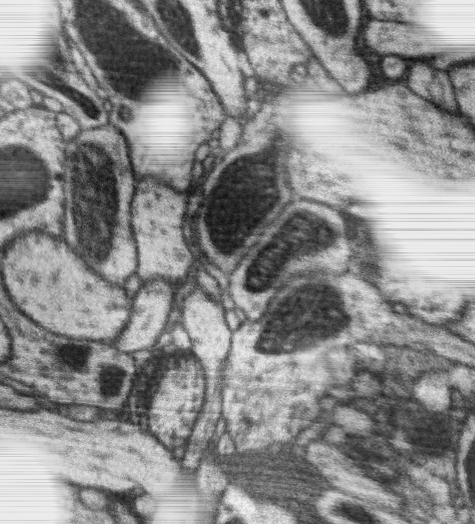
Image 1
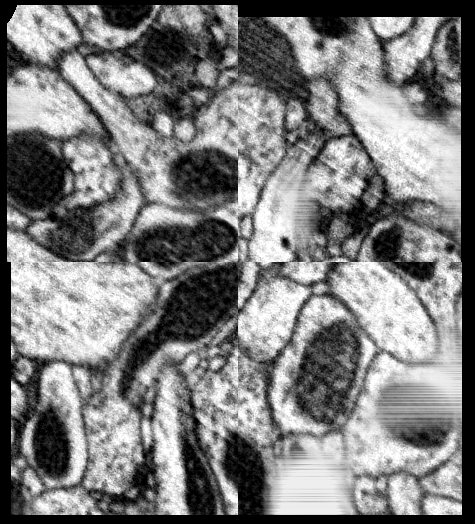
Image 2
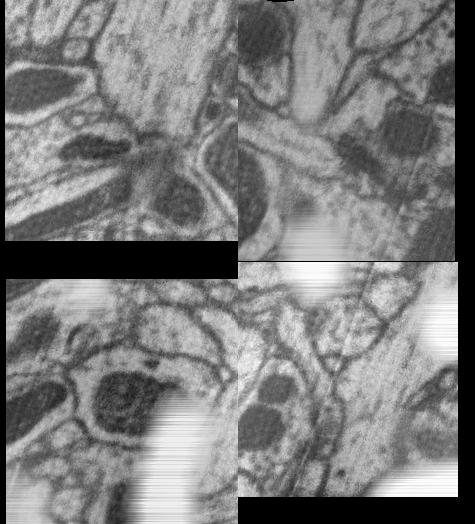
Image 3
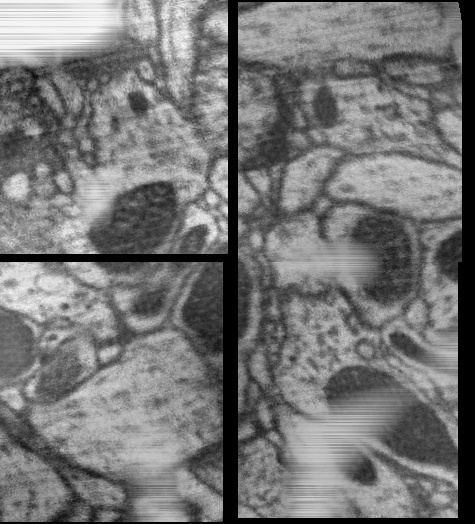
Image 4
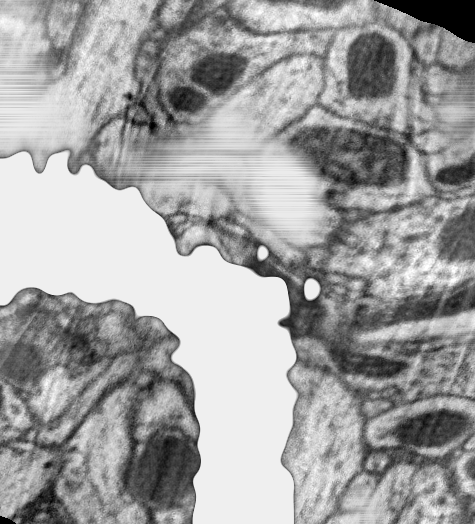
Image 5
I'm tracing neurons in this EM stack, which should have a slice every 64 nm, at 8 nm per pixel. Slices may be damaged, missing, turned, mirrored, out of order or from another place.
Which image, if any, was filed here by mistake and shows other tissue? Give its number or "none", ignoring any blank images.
none

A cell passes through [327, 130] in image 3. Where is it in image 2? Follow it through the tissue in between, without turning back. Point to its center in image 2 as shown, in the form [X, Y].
[134, 79]

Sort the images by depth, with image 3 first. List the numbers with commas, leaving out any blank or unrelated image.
3, 5, 2, 1, 4

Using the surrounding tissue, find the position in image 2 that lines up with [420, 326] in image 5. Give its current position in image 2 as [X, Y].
[166, 418]

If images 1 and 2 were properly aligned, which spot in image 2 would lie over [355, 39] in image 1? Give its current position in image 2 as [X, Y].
[39, 411]

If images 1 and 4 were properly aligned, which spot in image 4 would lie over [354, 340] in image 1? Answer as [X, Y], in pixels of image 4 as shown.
[84, 216]

